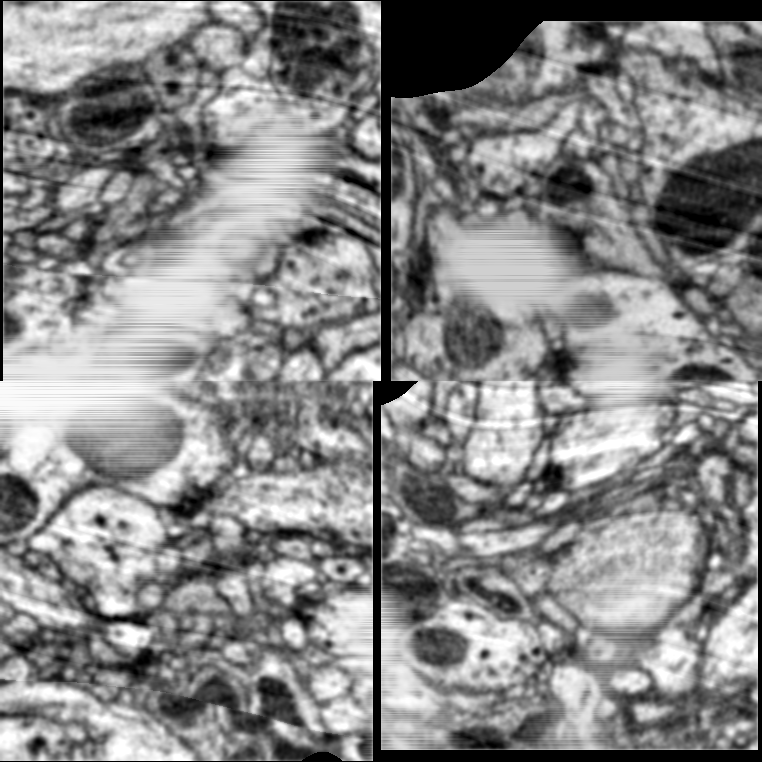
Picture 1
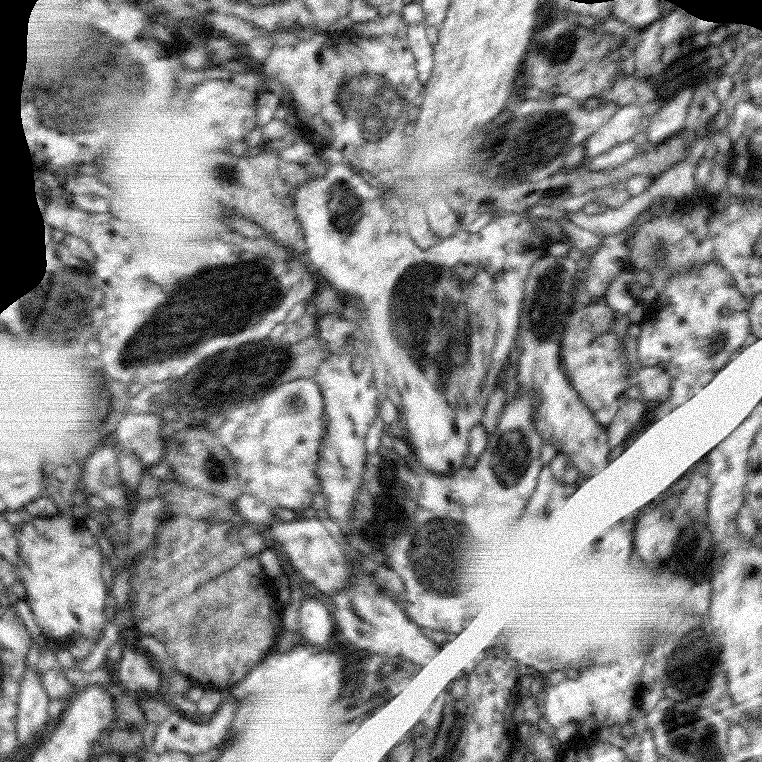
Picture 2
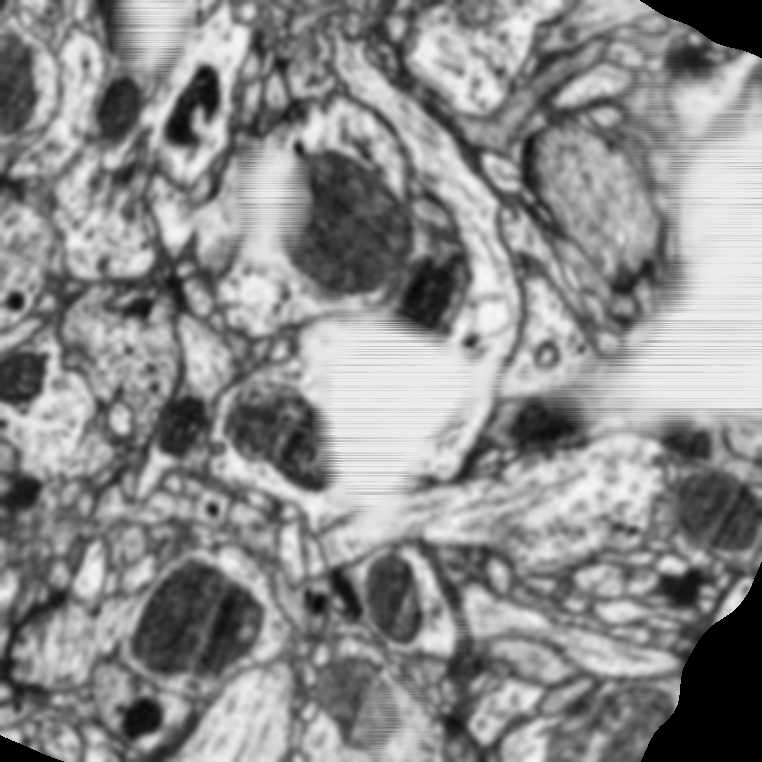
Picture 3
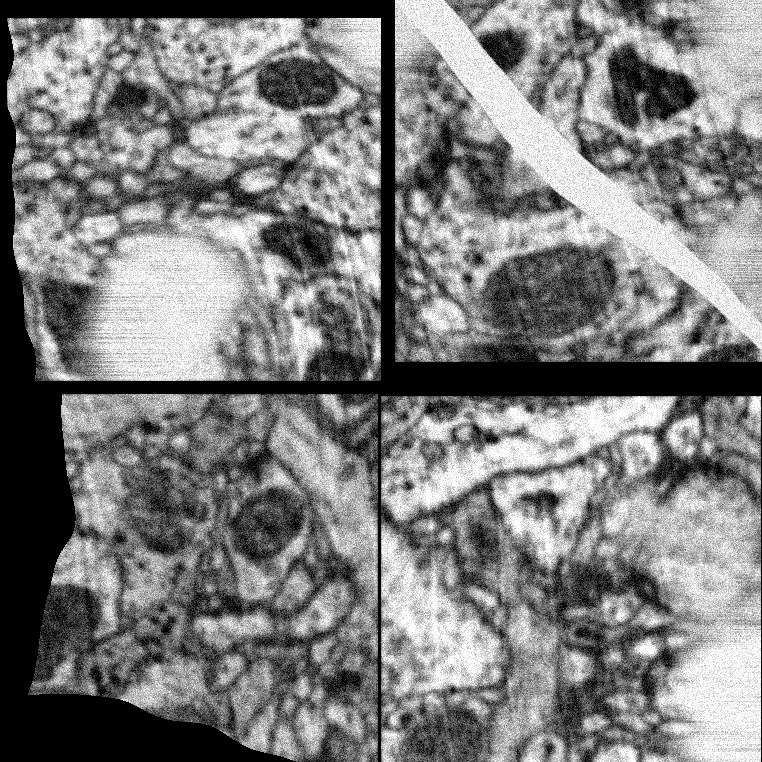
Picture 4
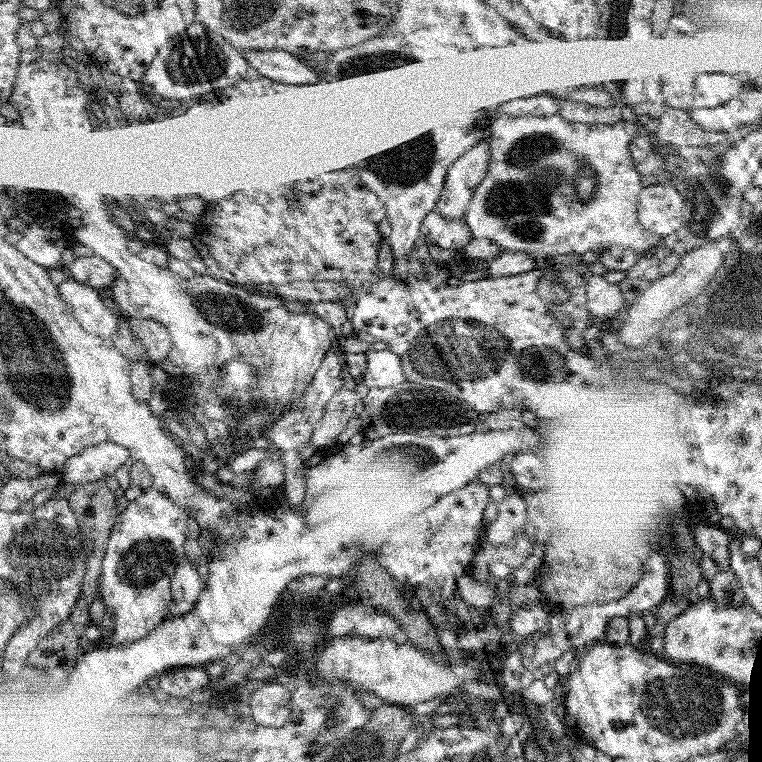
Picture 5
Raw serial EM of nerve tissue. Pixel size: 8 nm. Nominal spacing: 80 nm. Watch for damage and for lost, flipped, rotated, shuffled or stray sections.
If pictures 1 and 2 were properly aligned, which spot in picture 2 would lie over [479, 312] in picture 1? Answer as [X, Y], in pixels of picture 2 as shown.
[359, 111]

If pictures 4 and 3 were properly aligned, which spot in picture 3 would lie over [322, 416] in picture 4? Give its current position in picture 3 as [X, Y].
[333, 510]

